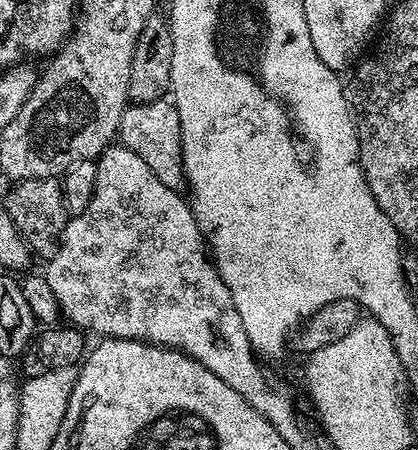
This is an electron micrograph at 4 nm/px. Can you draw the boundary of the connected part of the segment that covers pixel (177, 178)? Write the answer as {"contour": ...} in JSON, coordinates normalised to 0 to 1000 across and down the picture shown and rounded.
{"contour":[[[407,220],[368,222],[354,231],[306,229],[285,273],[282,309],[292,327],[318,333],[318,342],[328,342],[328,351],[337,351],[337,360],[347,360],[347,369],[356,369],[356,378],[366,378],[366,387],[385,396],[385,404],[395,404],[395,413],[421,422],[440,416],[428,256]]]}

